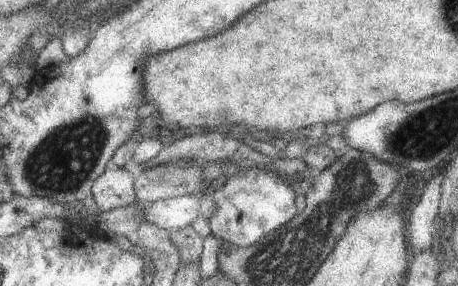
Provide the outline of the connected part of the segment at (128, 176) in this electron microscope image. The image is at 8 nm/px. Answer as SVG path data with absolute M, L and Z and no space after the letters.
M111 166L94 185L95 198L102 211L111 211L139 202L137 178L124 167Z

